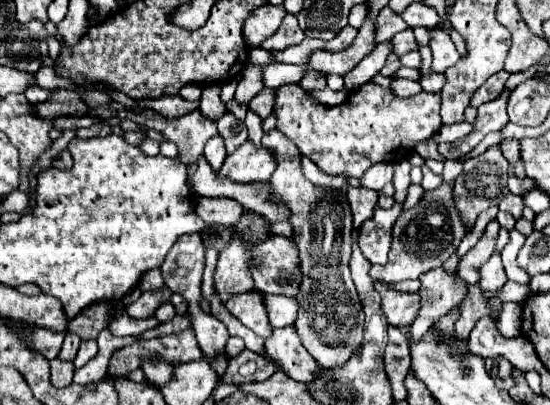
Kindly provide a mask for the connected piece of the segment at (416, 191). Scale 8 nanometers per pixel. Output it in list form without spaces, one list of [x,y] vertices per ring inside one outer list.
[[[410,184],[408,196],[404,200],[404,210],[410,210],[410,206],[416,206],[422,200],[422,194],[424,194],[424,188],[420,184]]]

